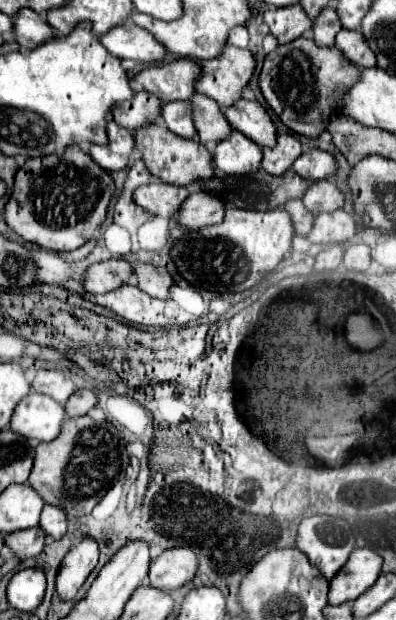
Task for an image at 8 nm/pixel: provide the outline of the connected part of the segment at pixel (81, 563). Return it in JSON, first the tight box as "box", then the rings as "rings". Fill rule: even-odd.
{"box":[56,538,98,600],"rings":[[[92,538],[80,540],[62,560],[62,566],[56,578],[58,596],[62,600],[74,600],[76,592],[94,570],[96,562],[98,562],[98,544]]]}

